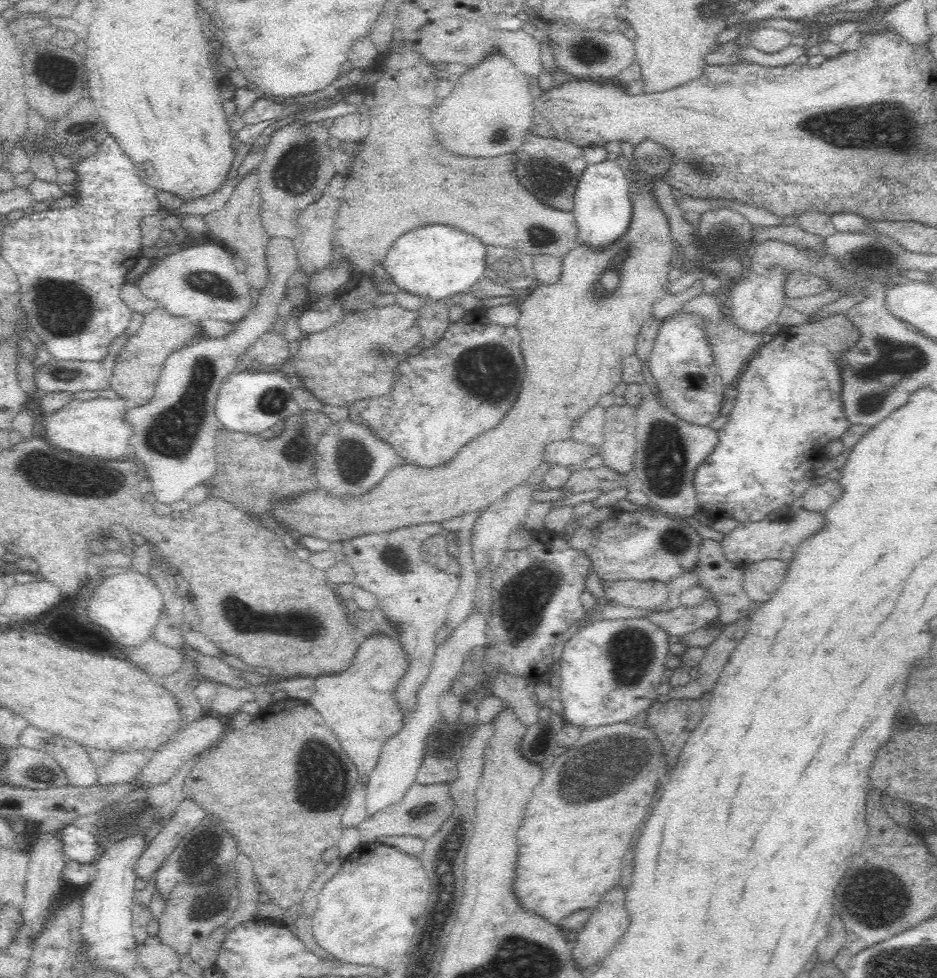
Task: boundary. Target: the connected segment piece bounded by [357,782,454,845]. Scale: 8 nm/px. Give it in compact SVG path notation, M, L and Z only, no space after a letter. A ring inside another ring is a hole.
M415 782L400 802L379 810L374 816L367 817L364 822L358 824L361 842L364 845L374 843L378 836L412 836L423 841L430 838L454 808L448 788L449 783L420 785Z

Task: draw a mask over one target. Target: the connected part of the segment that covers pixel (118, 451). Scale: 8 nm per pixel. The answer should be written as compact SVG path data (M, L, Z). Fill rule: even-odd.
M94 398L94 400L72 399L66 406L56 412L47 414L43 420L43 436L48 444L58 448L66 448L70 452L78 452L82 456L100 456L110 460L122 460L130 450L128 440L132 438L132 426L124 420L126 416L126 400L108 400L108 398Z

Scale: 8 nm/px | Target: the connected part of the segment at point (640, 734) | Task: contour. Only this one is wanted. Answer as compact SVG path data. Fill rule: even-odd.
M617 722L606 726L582 729L579 739L553 760L553 764L543 772L544 778L542 778L542 782L534 788L532 802L526 806L526 818L522 822L522 828L518 830L520 852L518 852L518 862L516 862L514 890L516 890L516 896L518 896L518 900L520 900L524 910L532 910L538 916L544 916L548 923L559 925L562 918L573 914L576 910L596 908L600 903L600 896L604 892L608 892L612 886L618 884L618 878L622 874L622 856L626 854L626 850L628 850L638 826L642 824L642 820L650 812L650 802L652 802L654 792L656 792L656 782L664 774L662 772L662 764L666 764L666 762L662 762L662 758L666 758L666 762L669 760L665 754L665 749L650 727L636 726L629 722Z

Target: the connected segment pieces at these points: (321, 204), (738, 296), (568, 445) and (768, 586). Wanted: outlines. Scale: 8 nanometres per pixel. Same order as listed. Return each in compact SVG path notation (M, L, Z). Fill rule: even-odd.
M342 166L338 169L334 178L326 184L322 196L306 206L297 214L298 217L298 234L293 240L297 250L297 261L301 270L304 270L308 276L318 272L332 262L332 232L335 226L335 216L340 208L340 196L342 196L344 186L346 186L346 171Z
M770 268L765 275L758 275L753 271L744 272L742 279L734 282L730 289L730 308L732 311L732 320L736 327L746 333L762 334L762 331L770 326L772 322L776 323L782 307L786 306L784 301L784 291L782 286L790 274L784 273L782 269Z
M564 440L564 442L550 442L543 449L543 462L552 465L568 466L568 464L580 464L587 458L599 453L592 446Z
M767 559L744 567L740 581L750 600L758 603L770 600L780 586L788 566L786 561Z

